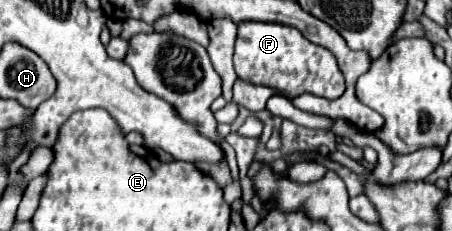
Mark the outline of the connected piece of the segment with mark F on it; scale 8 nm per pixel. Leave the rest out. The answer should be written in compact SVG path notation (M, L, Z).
M242 21L238 25L234 69L240 79L252 85L272 87L288 99L304 93L324 99L338 99L346 89L336 57L328 49L310 43L298 29L280 23Z

